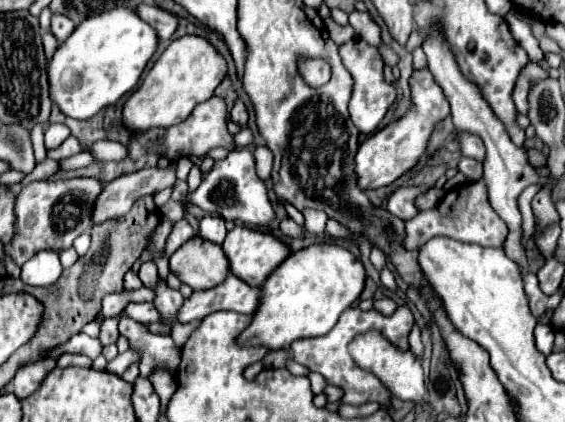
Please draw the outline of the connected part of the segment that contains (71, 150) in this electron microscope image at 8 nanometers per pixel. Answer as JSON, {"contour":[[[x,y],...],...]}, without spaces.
{"contour":[[[71,135],[61,147],[57,147],[57,149],[53,149],[53,151],[49,151],[47,153],[47,157],[51,157],[51,159],[55,159],[55,161],[61,161],[61,159],[67,159],[67,157],[71,157],[71,155],[77,155],[77,153],[81,153],[83,151],[83,147],[79,145],[79,141]]]}

